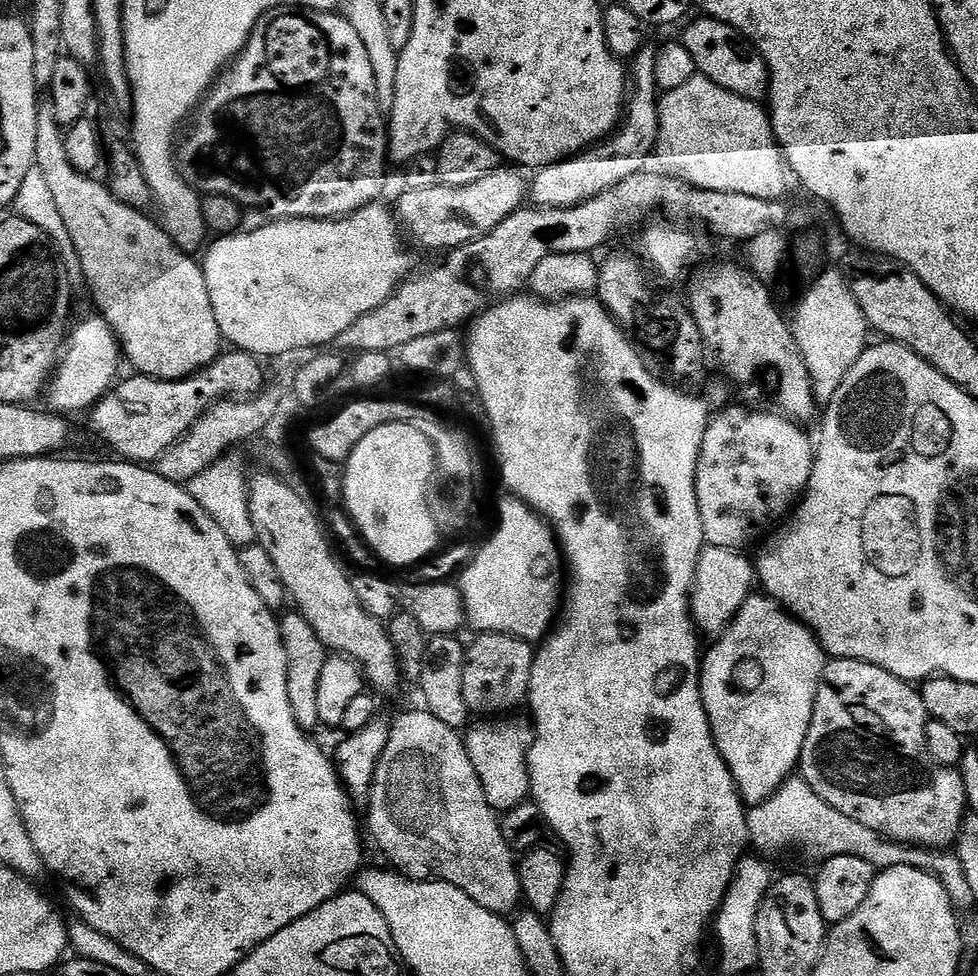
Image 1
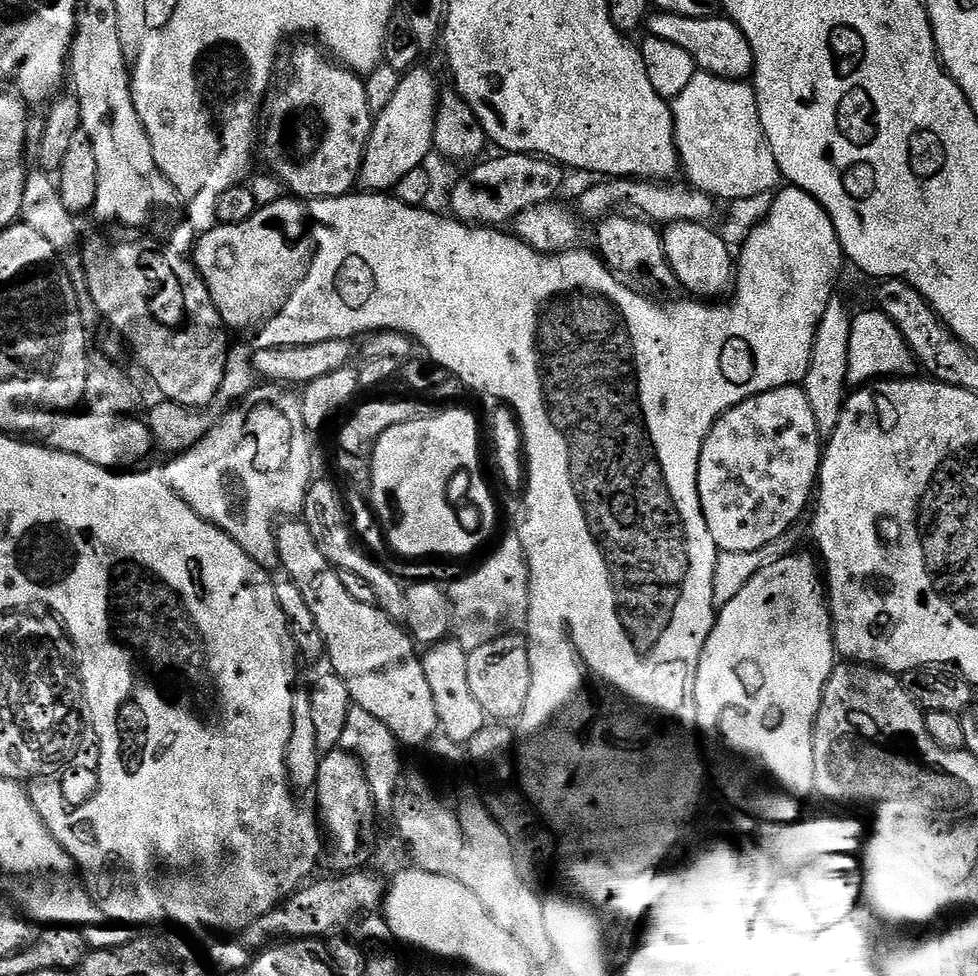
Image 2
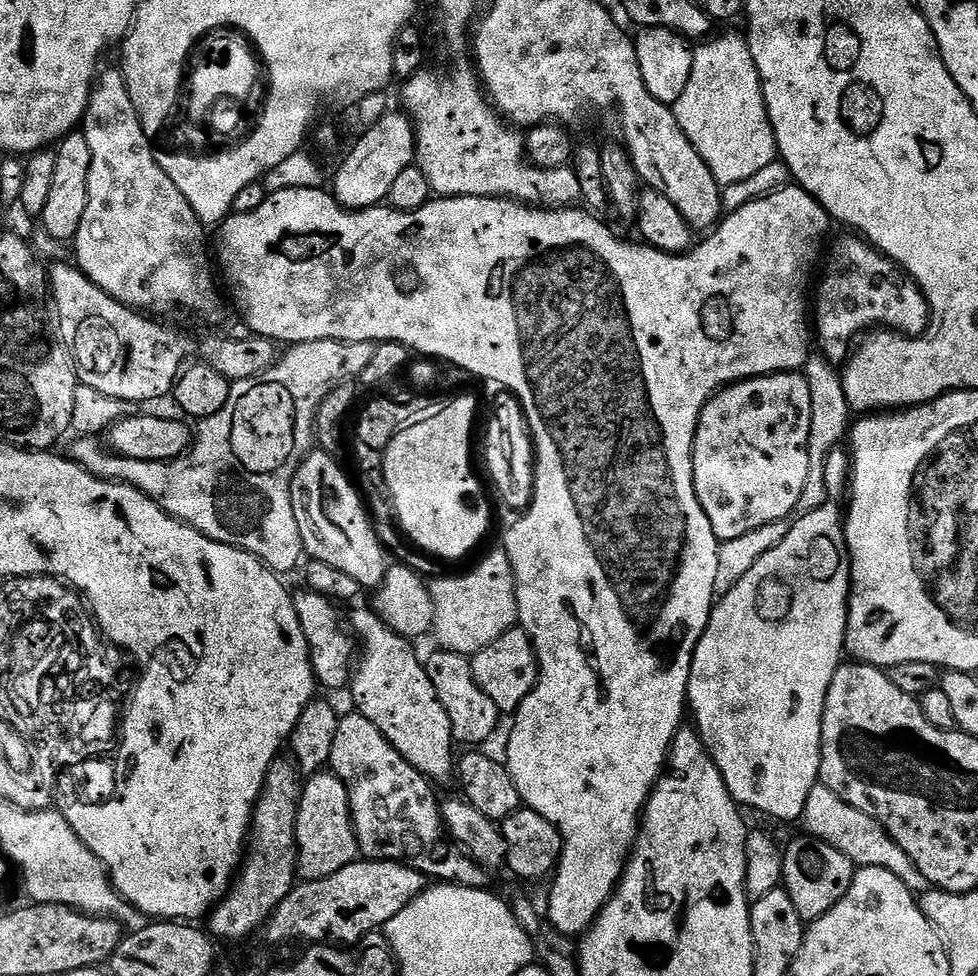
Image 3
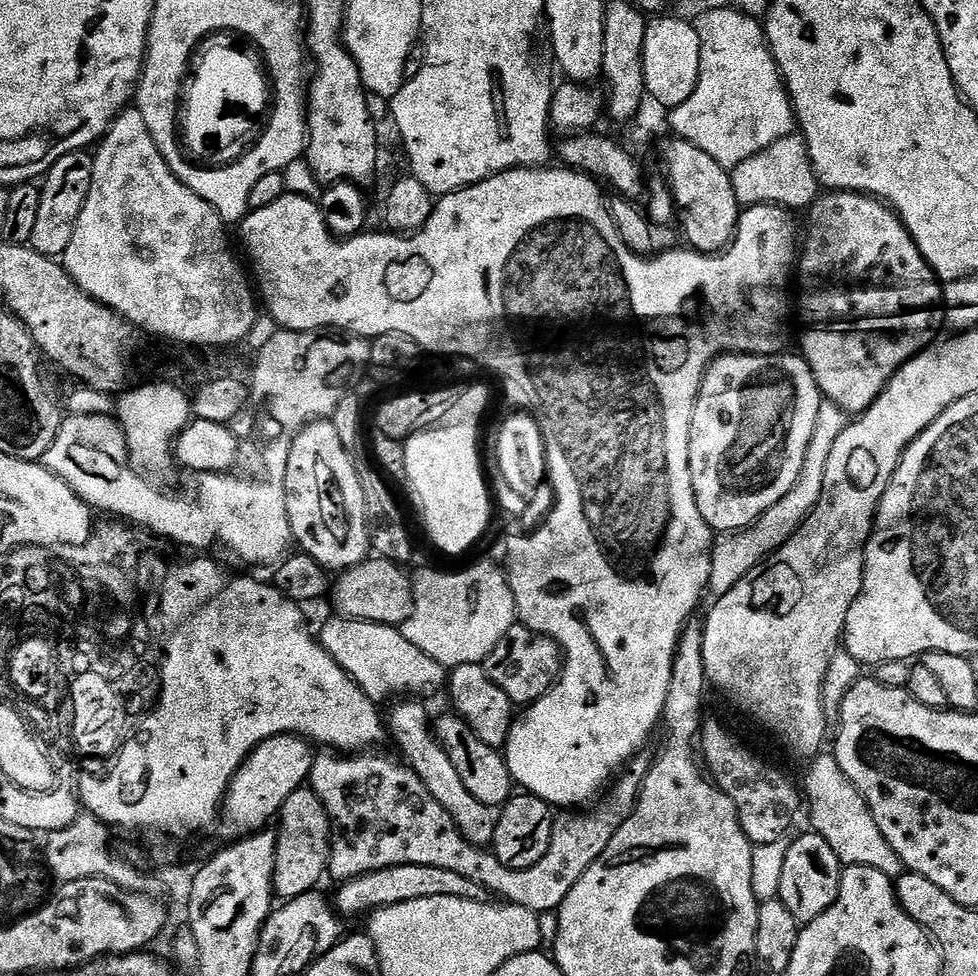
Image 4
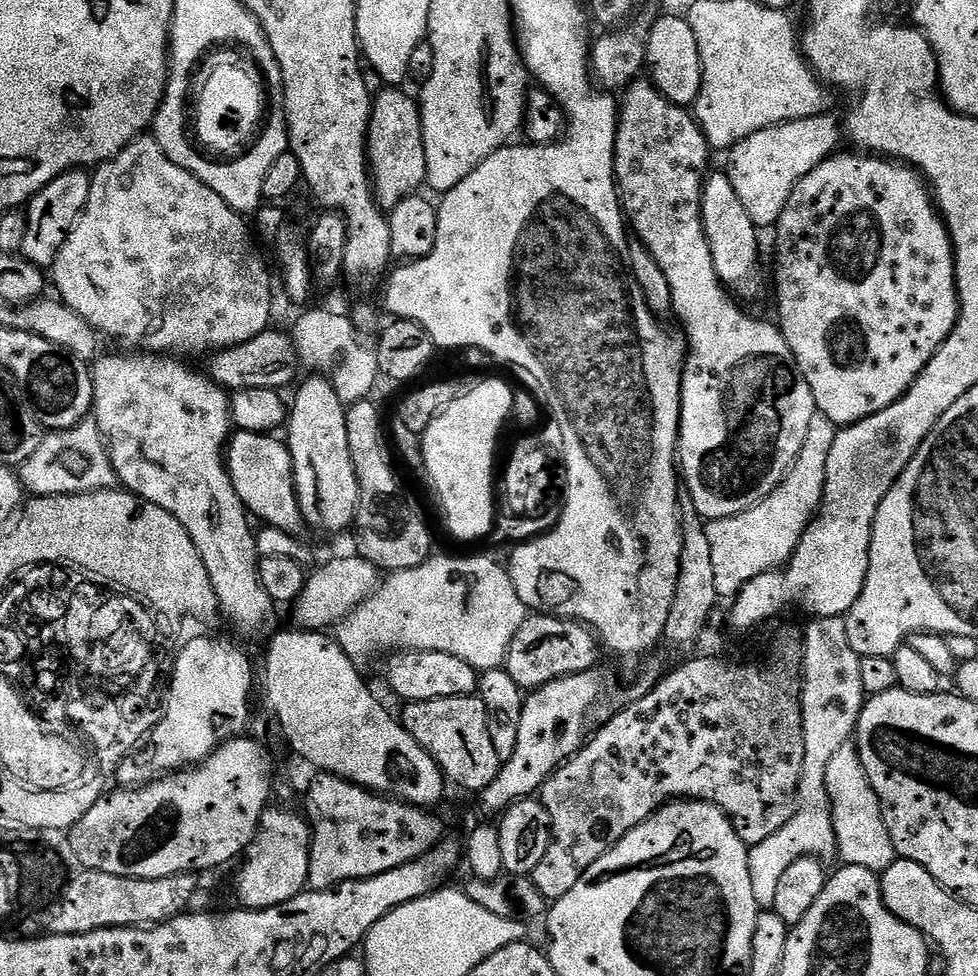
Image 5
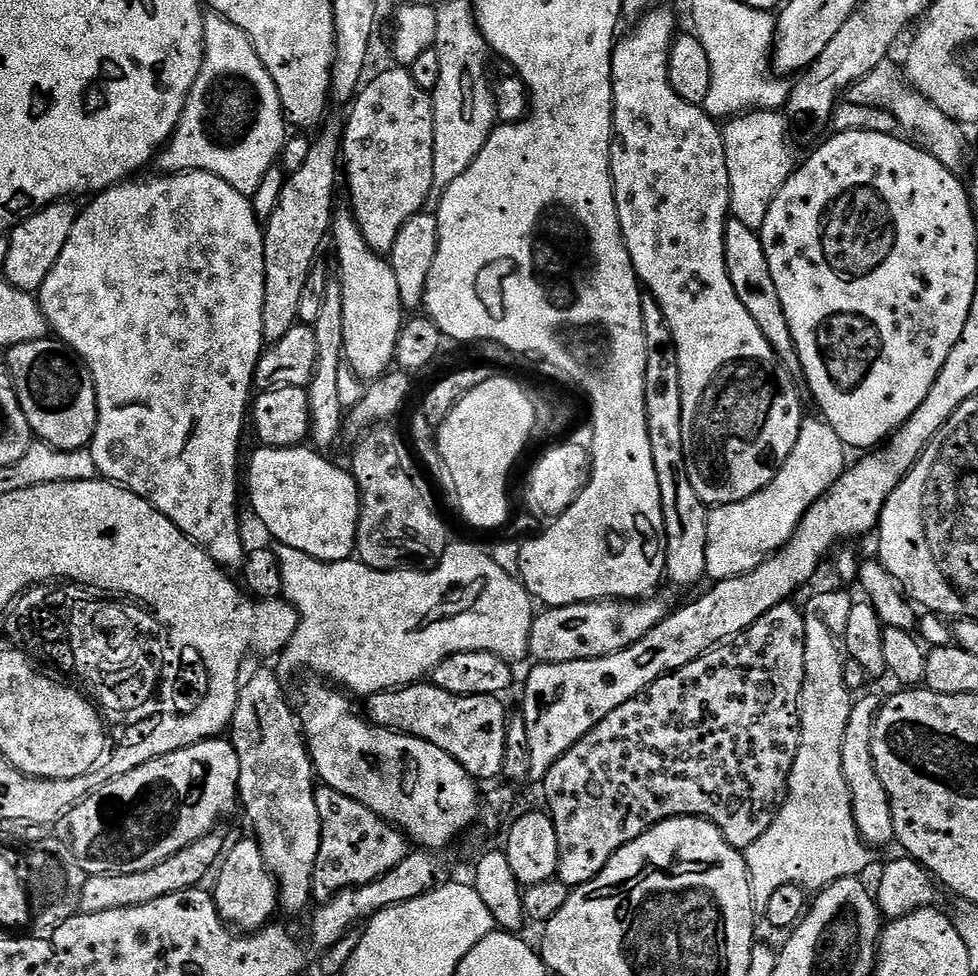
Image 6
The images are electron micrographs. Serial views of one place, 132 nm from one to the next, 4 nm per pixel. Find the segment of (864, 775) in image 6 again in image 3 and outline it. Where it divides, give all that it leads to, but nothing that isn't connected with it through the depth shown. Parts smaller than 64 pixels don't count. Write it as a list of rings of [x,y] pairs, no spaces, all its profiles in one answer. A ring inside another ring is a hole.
[[[817,786],[810,790],[810,798],[806,798],[806,810],[802,817],[803,824],[803,831],[807,835],[815,836],[817,840],[834,846],[834,850],[841,852],[853,865],[890,870],[890,874],[894,874],[894,878],[898,878],[898,882],[905,884],[914,894],[929,891],[930,885],[922,870],[918,870],[918,866],[910,862],[906,850],[898,848],[889,838],[888,831],[870,814],[850,806],[829,788]]]

